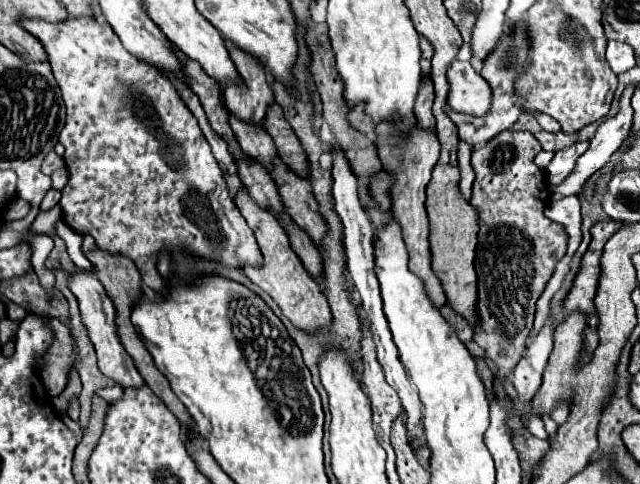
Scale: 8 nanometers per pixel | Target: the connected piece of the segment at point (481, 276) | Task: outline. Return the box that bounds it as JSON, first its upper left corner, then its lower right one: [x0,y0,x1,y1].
[469,131,567,407]

